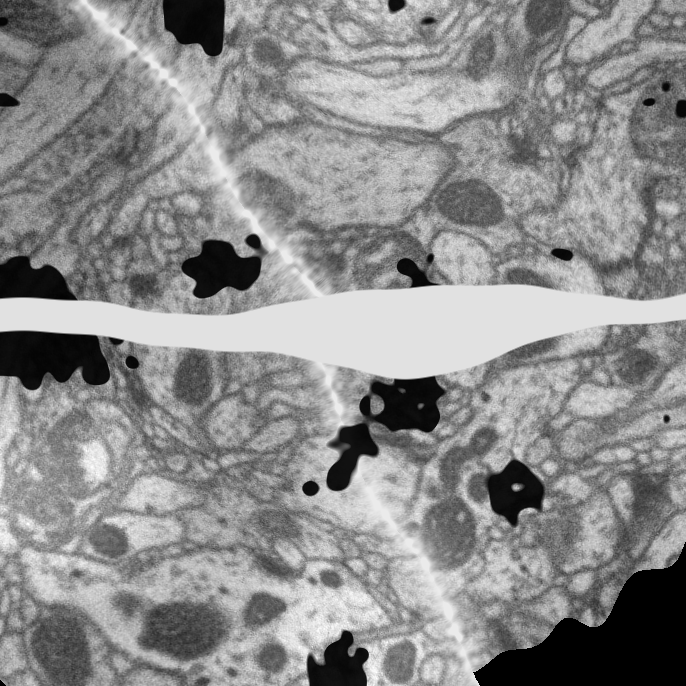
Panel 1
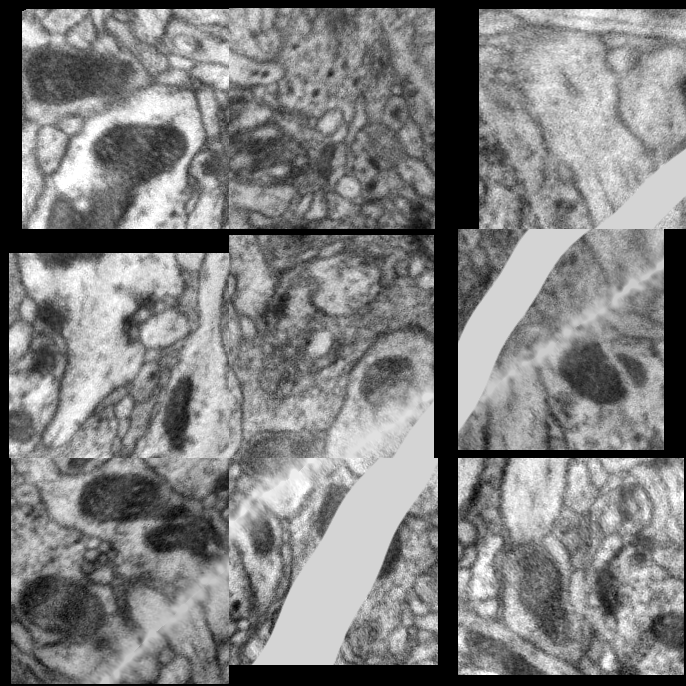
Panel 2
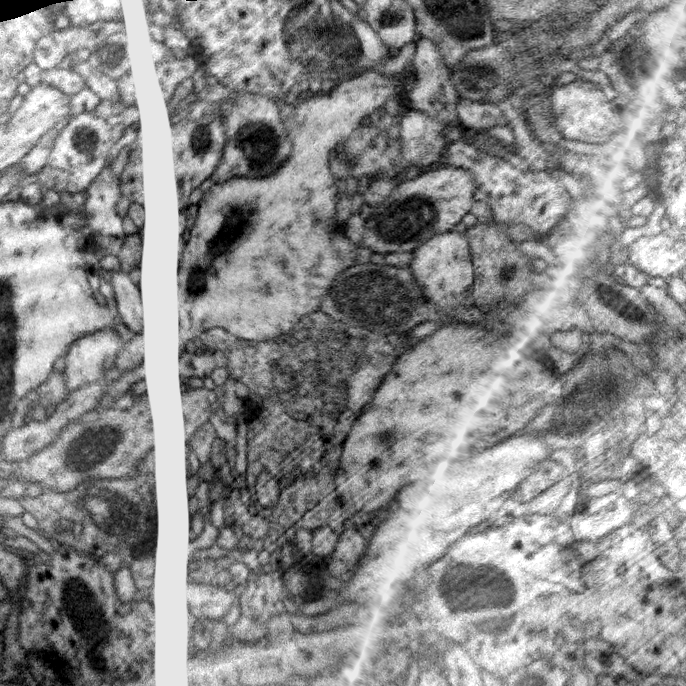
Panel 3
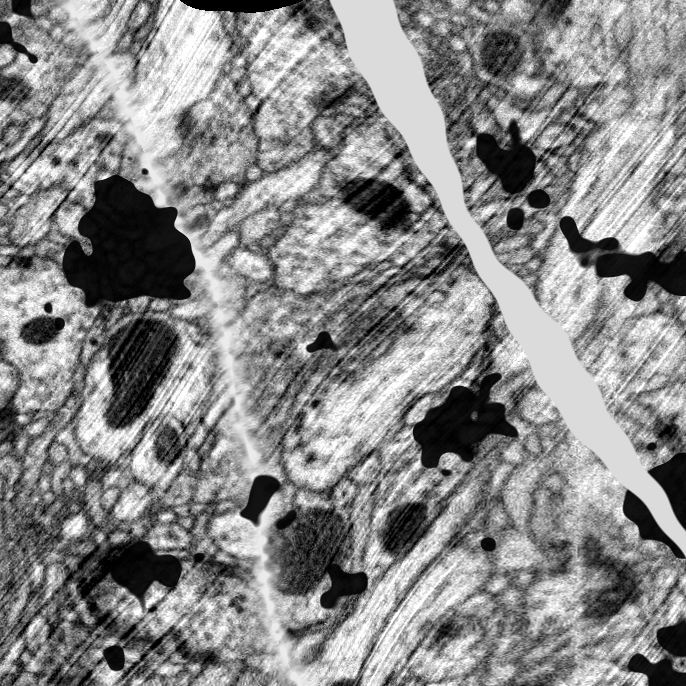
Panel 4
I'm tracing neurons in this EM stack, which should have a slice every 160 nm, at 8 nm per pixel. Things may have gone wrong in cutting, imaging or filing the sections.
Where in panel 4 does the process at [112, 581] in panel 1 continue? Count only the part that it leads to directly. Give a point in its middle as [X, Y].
[183, 55]

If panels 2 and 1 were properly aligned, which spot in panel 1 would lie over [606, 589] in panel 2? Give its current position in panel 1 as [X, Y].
[423, 36]

